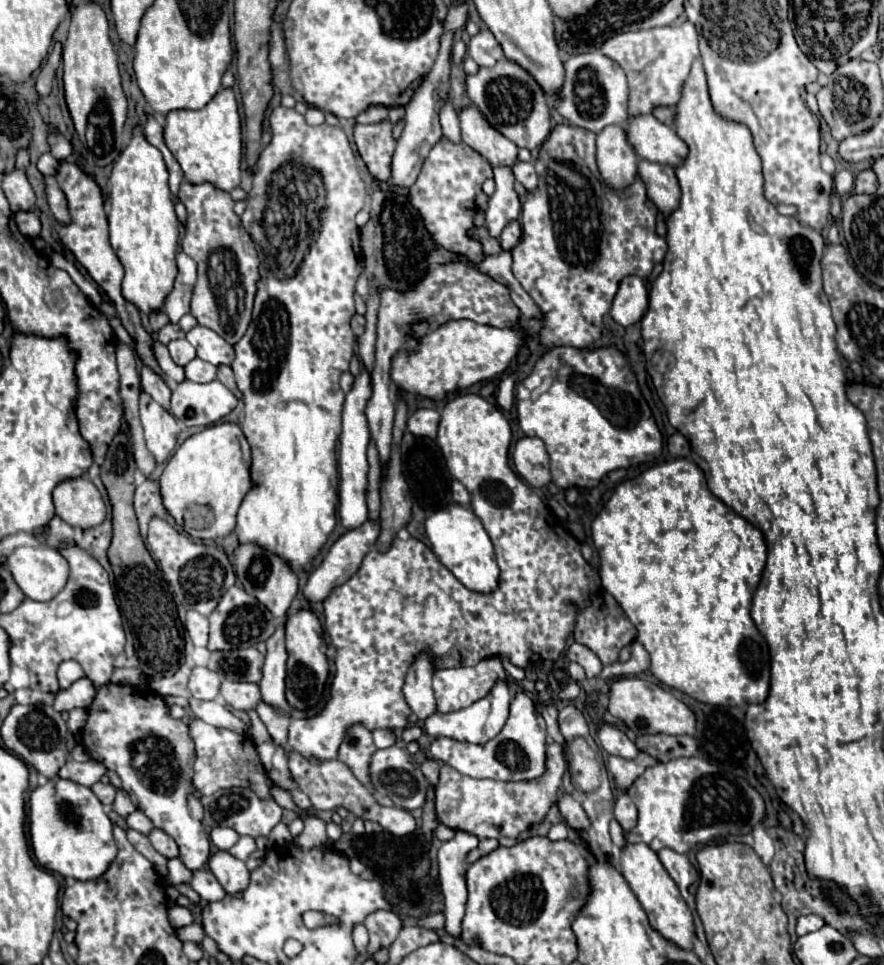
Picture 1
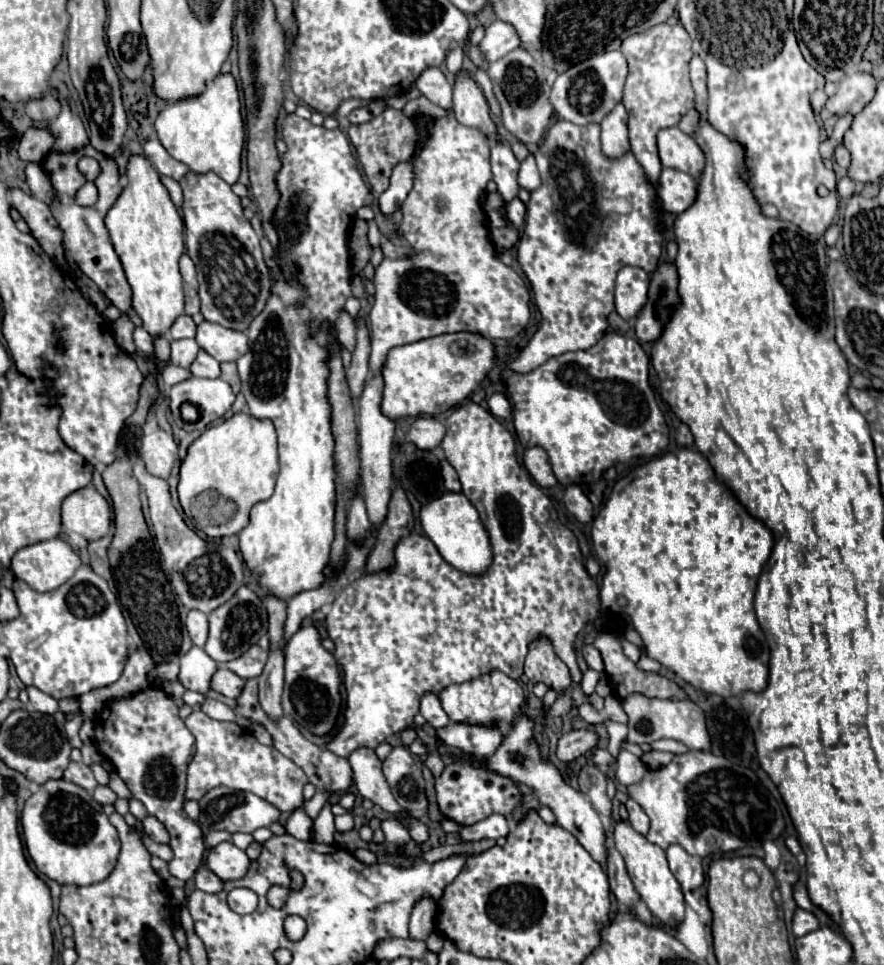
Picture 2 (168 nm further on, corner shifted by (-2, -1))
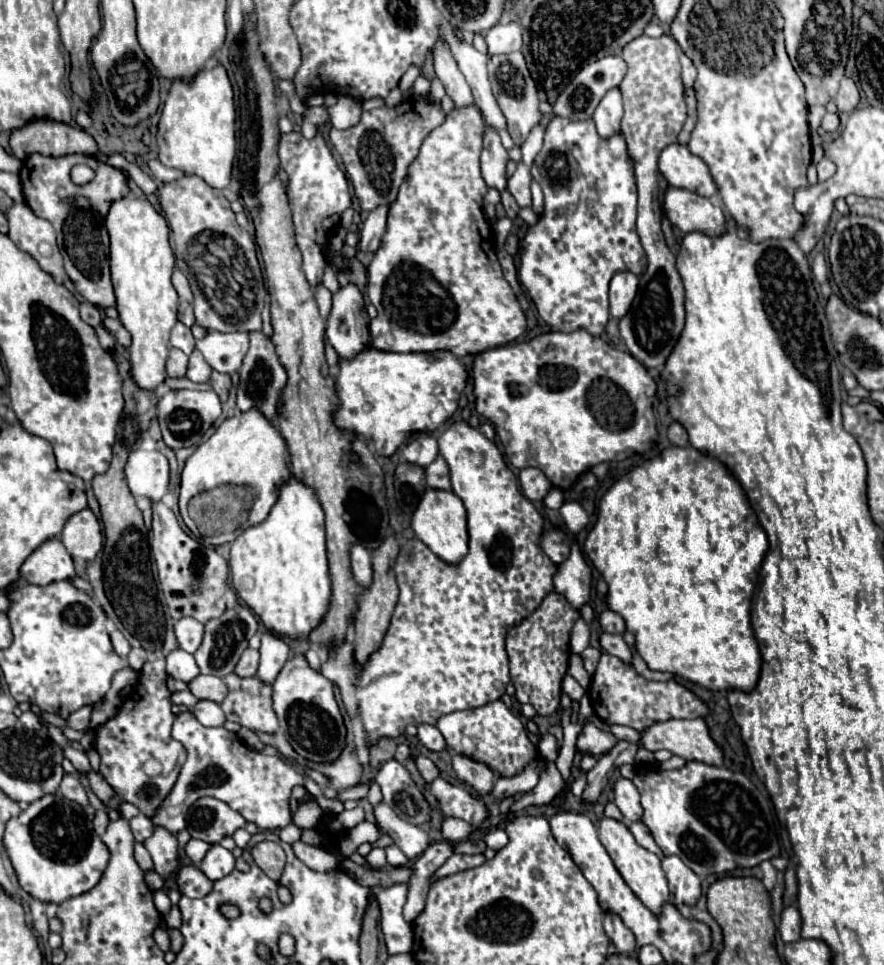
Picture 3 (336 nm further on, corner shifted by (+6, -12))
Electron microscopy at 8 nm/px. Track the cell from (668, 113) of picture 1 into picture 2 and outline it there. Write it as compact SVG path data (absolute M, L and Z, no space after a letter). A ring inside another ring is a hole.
M691 109L691 111L679 121L679 129L681 129L683 133L687 133L687 135L693 135L693 133L697 133L697 129L699 129L699 121L701 121L699 111L697 111L697 109Z

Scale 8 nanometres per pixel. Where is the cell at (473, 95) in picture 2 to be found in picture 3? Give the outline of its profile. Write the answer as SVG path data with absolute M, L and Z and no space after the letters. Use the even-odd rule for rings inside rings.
M437 42L437 44L435 44L433 58L435 58L437 78L439 78L441 84L445 86L447 96L453 100L453 108L455 108L455 110L461 110L461 108L473 106L471 88L467 86L465 76L459 72L457 62L451 58L451 52L447 50L447 46L445 46L443 42Z

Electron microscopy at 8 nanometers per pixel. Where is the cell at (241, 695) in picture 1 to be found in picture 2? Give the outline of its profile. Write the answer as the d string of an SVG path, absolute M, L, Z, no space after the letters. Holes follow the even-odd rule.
M219 667L215 671L215 675L211 677L211 689L225 695L225 697L231 697L231 699L241 695L243 685L245 685L245 681L239 679L239 675L229 671L227 667Z

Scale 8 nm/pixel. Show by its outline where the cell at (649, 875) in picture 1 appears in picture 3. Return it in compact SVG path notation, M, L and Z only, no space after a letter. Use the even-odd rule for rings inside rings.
M603 818L601 826L599 826L599 840L605 846L607 854L611 856L615 868L619 870L619 874L623 876L625 884L631 888L631 892L643 902L643 906L647 906L653 914L661 914L663 906L669 902L669 886L667 886L667 878L661 870L661 860L657 854L641 848L633 834L627 830L627 826L623 822L617 822L613 818Z

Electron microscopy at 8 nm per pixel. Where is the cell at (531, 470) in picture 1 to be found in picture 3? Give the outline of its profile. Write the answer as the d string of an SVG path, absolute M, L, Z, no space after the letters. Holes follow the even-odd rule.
M523 468L519 472L521 490L531 500L543 500L551 488L551 482L539 468Z

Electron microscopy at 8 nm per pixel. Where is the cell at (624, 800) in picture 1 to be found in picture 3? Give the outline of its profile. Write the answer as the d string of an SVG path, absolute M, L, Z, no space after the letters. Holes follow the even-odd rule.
M627 822L627 828L631 830L631 834L635 836L635 840L637 840L639 846L643 846L643 848L655 852L659 858L663 858L663 852L655 846L655 842L651 838L651 832L647 830L647 826L643 826L643 822Z

